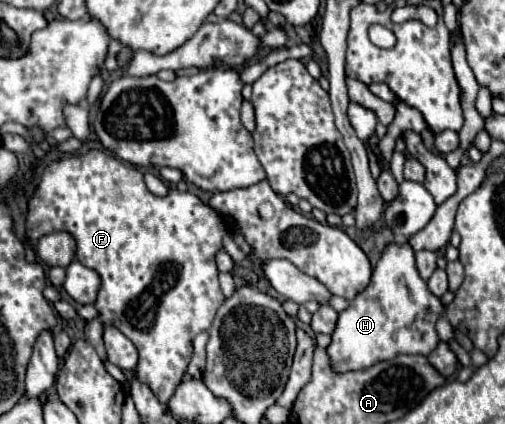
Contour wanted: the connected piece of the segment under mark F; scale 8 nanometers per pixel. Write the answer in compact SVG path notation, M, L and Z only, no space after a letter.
M90 150L86 154L74 154L74 156L64 156L62 160L56 160L52 162L44 174L42 174L42 180L40 180L40 186L34 194L34 198L30 200L30 206L28 206L28 220L26 220L26 230L28 230L28 238L30 240L38 240L40 236L44 234L50 234L50 232L56 232L56 230L64 230L64 232L70 232L74 238L76 238L76 244L78 244L78 250L76 250L76 258L96 270L100 276L102 276L102 288L98 292L98 300L96 300L96 310L100 312L100 316L96 320L92 320L90 324L86 324L86 338L90 340L90 344L98 350L98 354L102 358L106 358L106 350L102 346L102 328L104 324L114 324L122 330L122 334L126 338L132 340L132 344L138 348L138 366L136 366L136 380L140 380L142 384L146 384L154 396L158 398L160 404L166 404L170 400L170 396L174 394L176 386L182 382L182 376L186 374L186 368L190 364L190 358L192 358L192 340L196 334L200 332L206 332L210 326L212 326L212 320L216 316L216 310L220 308L220 304L224 302L224 294L220 290L220 284L218 284L218 268L216 268L216 262L214 262L214 254L218 250L222 250L222 238L228 234L226 230L226 224L222 222L222 218L208 206L204 204L200 198L196 198L194 194L188 194L188 192L178 192L176 188L170 188L168 196L164 198L158 198L154 196L146 184L144 184L144 176L138 168L130 166L130 164L124 164L122 160L114 158L114 156L108 156L104 154L102 150Z

